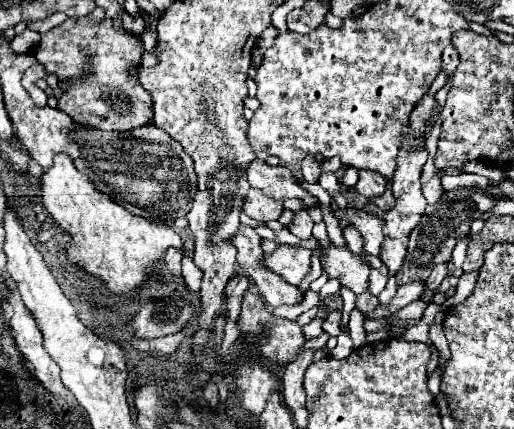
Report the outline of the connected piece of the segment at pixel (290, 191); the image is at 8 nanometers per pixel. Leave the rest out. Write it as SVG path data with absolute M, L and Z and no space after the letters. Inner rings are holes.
M253 160L245 170L245 174L253 188L261 190L263 194L275 200L287 200L287 198L301 200L303 210L311 210L313 206L319 204L315 196L311 196L307 190L301 188L301 184L287 166L269 166L263 160Z

